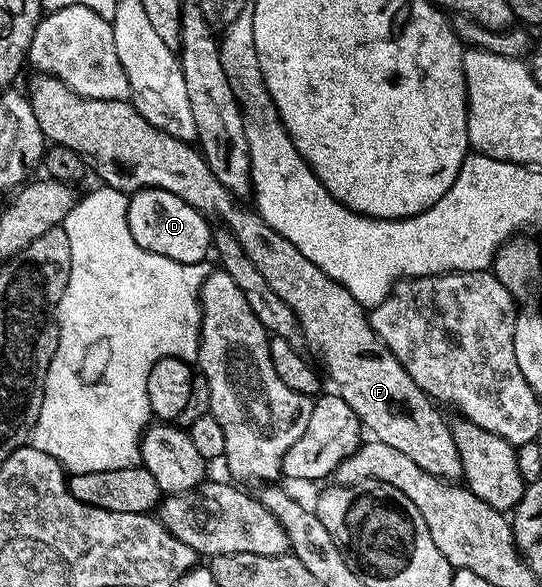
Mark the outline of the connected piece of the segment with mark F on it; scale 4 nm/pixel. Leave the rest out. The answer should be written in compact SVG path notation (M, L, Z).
M42 74L34 77L35 85L29 91L29 99L33 106L33 114L37 117L37 126L41 126L41 134L44 141L51 144L60 144L69 150L76 152L88 169L91 168L100 176L102 183L109 188L116 188L119 192L128 194L137 192L141 188L160 188L169 190L171 194L177 194L189 206L193 206L198 212L210 218L212 221L220 220L219 224L224 229L230 229L232 235L240 242L241 248L249 256L258 273L268 282L270 289L274 291L293 310L300 330L308 345L319 351L331 380L336 384L340 398L352 407L353 412L360 420L362 427L366 429L374 439L385 442L385 446L393 446L393 450L401 450L408 458L413 458L421 470L438 476L440 480L448 482L458 481L462 474L465 479L465 487L481 502L493 506L497 511L507 514L517 506L525 487L521 471L518 470L518 454L516 445L505 442L497 434L485 430L474 424L472 420L459 418L459 421L450 428L447 420L438 412L436 401L427 396L409 378L405 366L397 362L397 358L379 340L379 335L373 330L369 319L368 309L359 304L357 298L345 290L321 266L313 266L289 238L281 238L277 230L273 230L266 224L259 213L250 207L242 208L240 201L232 196L230 190L221 186L209 170L207 159L199 151L198 147L192 146L188 141L178 140L161 130L157 130L135 108L134 104L126 100L94 100L79 96L65 82L61 82L56 76Z

